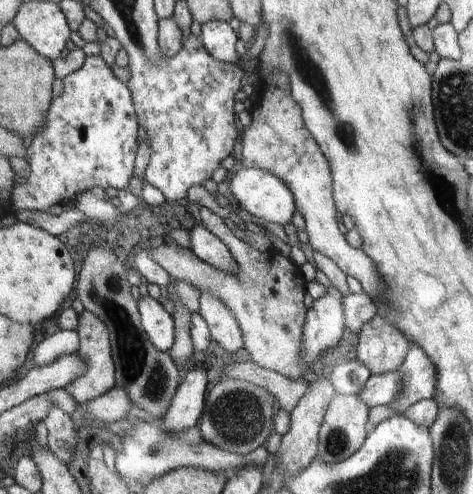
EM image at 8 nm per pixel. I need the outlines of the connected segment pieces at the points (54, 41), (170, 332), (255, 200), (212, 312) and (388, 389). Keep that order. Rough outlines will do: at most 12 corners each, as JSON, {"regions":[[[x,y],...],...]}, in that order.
{"regions":[[[28,1],[15,22],[53,61],[67,52],[71,22],[60,3]],[[141,297],[143,323],[152,342],[170,352],[177,324],[158,299]],[[243,167],[230,179],[241,208],[284,226],[296,212],[287,184]],[[202,292],[199,313],[211,339],[233,356],[242,327],[222,300]],[[399,370],[372,375],[354,393],[369,408],[386,406],[401,387]]]}

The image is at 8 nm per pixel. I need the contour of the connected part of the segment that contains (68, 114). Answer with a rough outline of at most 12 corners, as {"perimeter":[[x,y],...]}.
{"perimeter":[[100,55],[66,77],[30,141],[15,212],[128,190],[131,86]]}

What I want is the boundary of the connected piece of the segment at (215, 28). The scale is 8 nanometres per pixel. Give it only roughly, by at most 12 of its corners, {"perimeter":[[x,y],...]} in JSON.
{"perimeter":[[210,21],[200,36],[208,54],[238,64],[238,36],[228,21]]}

